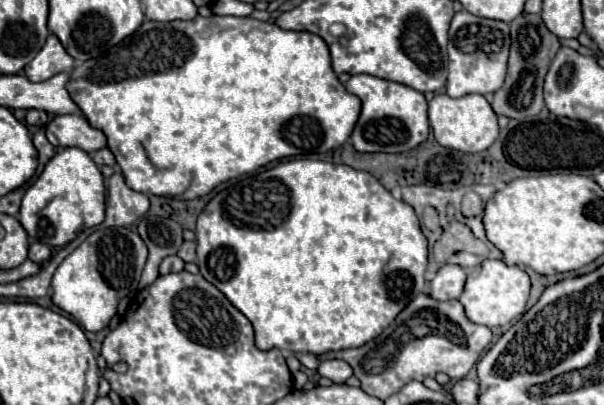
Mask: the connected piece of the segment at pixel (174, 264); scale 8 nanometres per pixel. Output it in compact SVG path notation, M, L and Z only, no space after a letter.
M166 256L160 264L160 274L170 274L170 272L180 272L184 268L182 258L178 256Z

